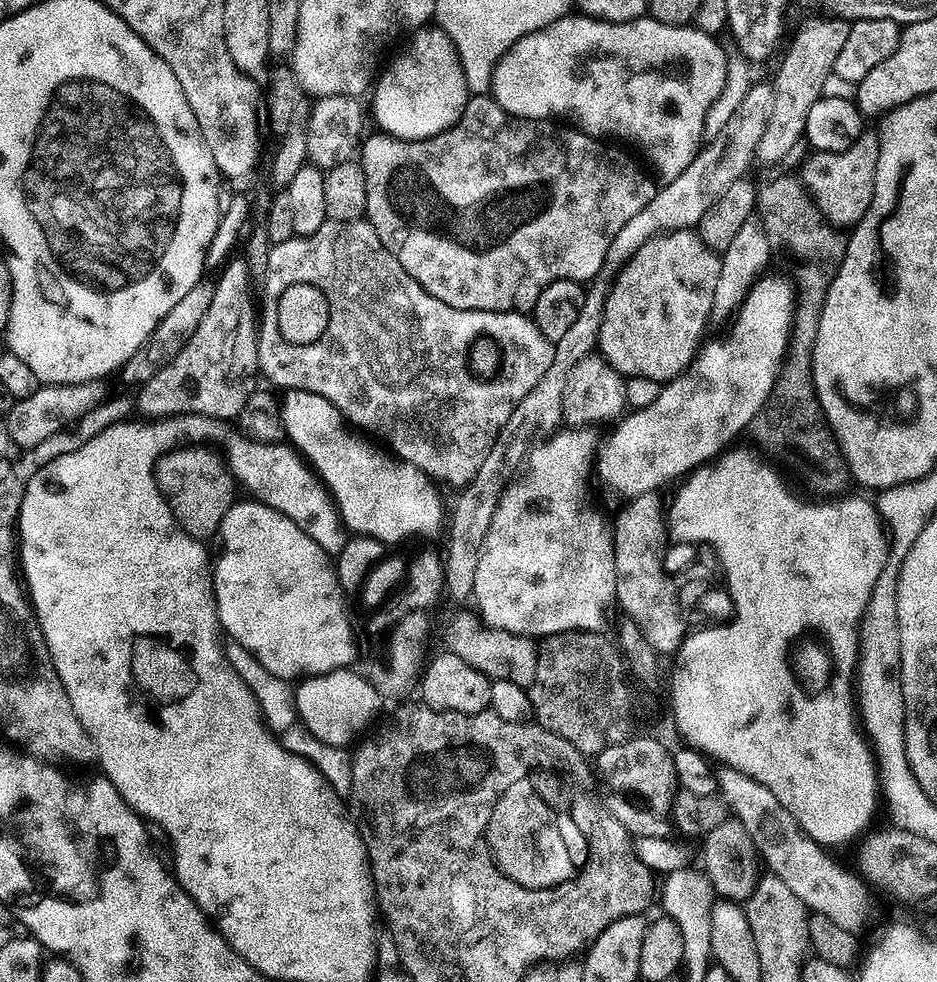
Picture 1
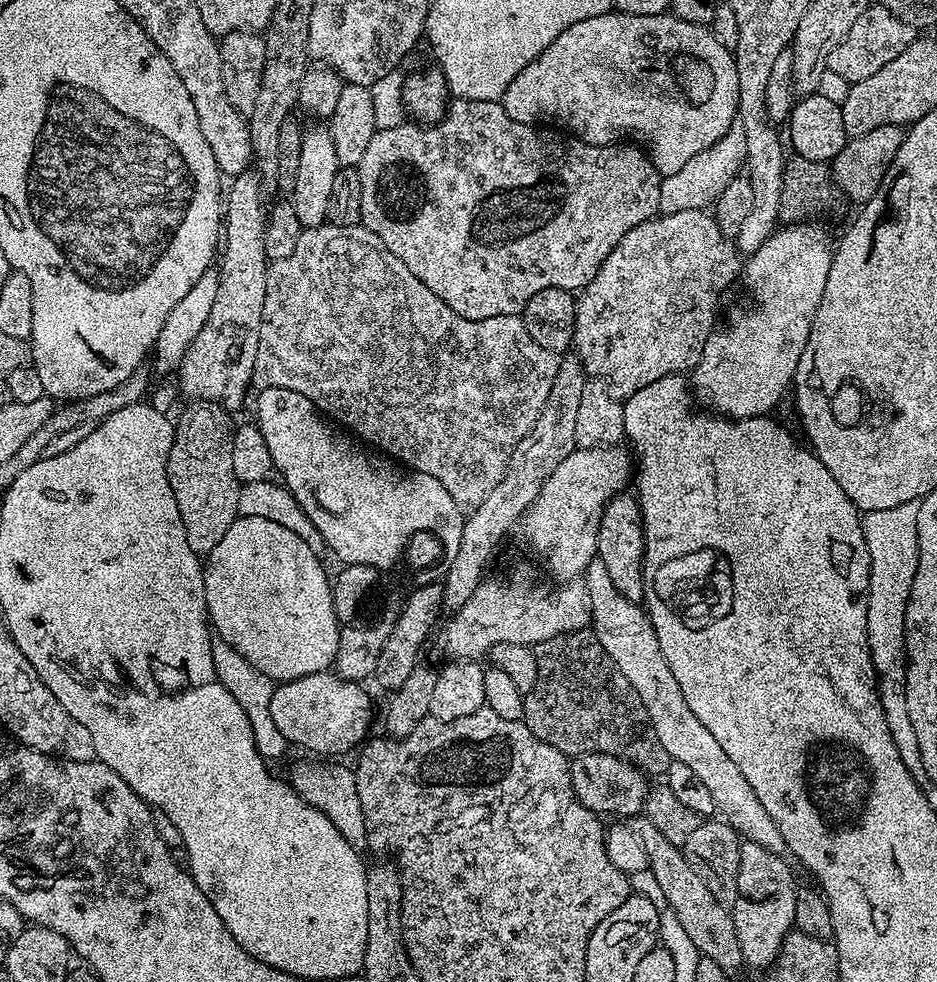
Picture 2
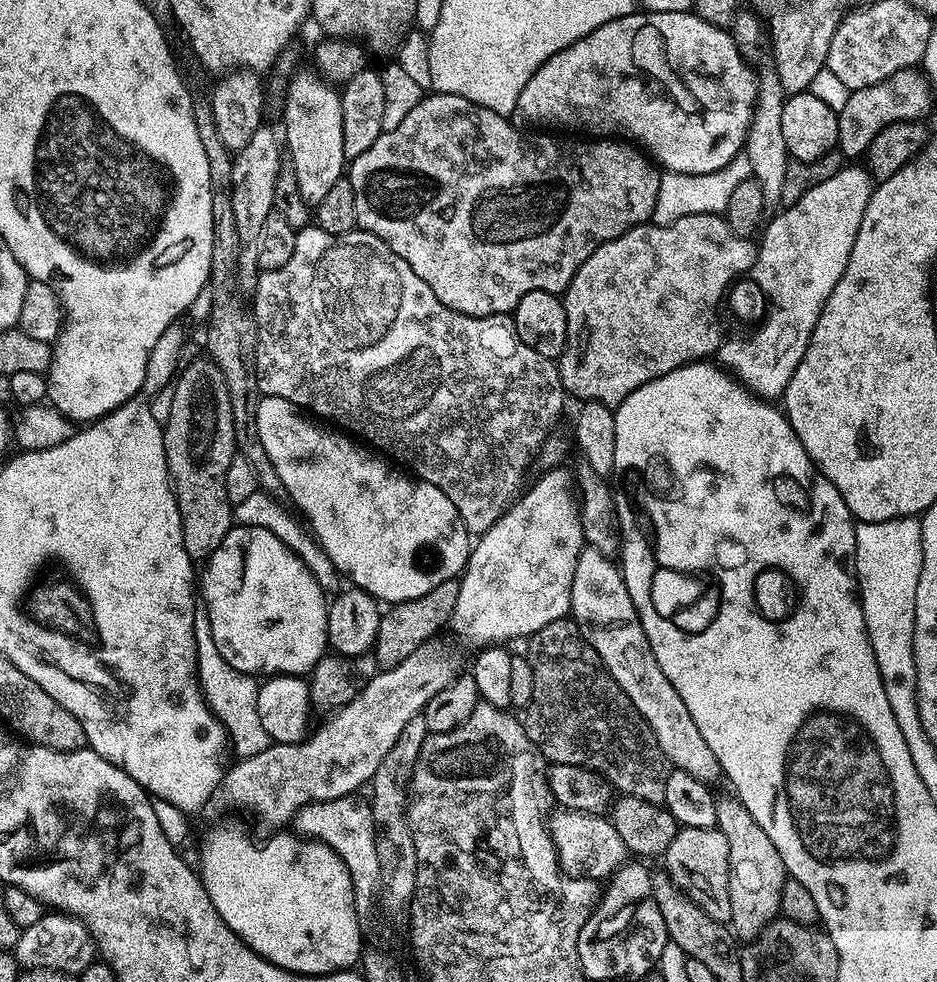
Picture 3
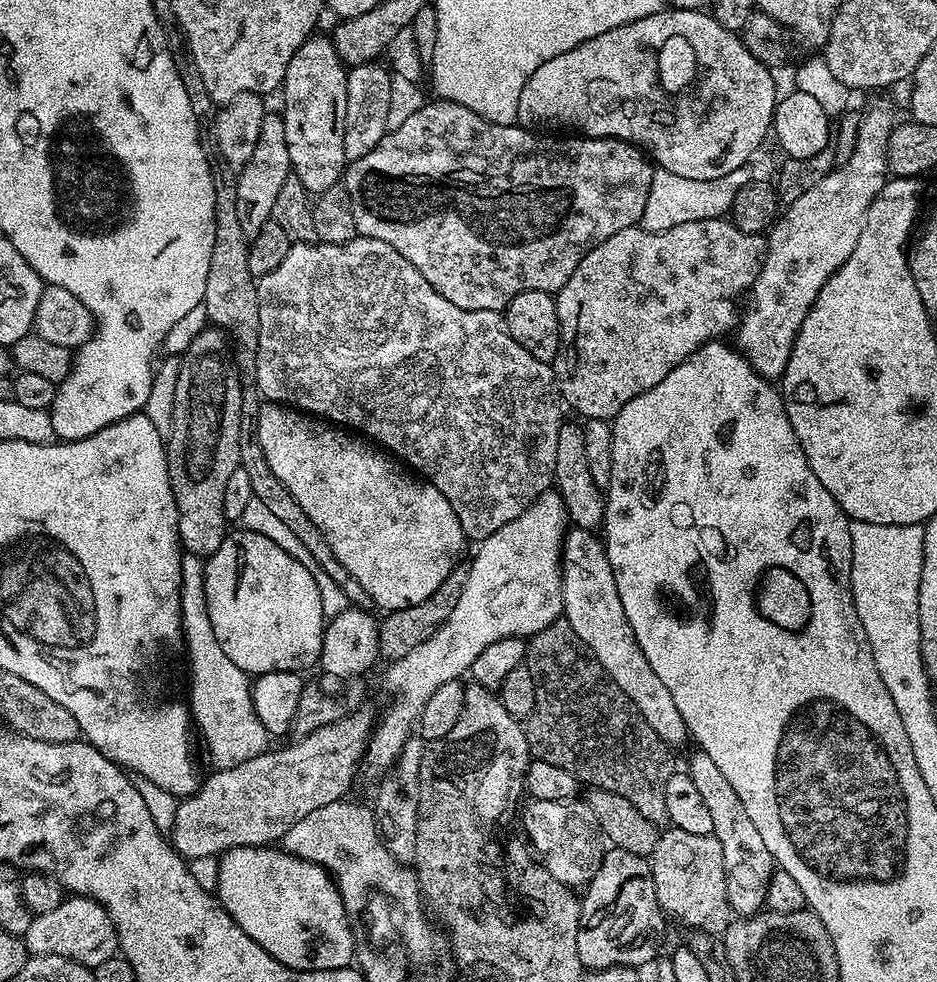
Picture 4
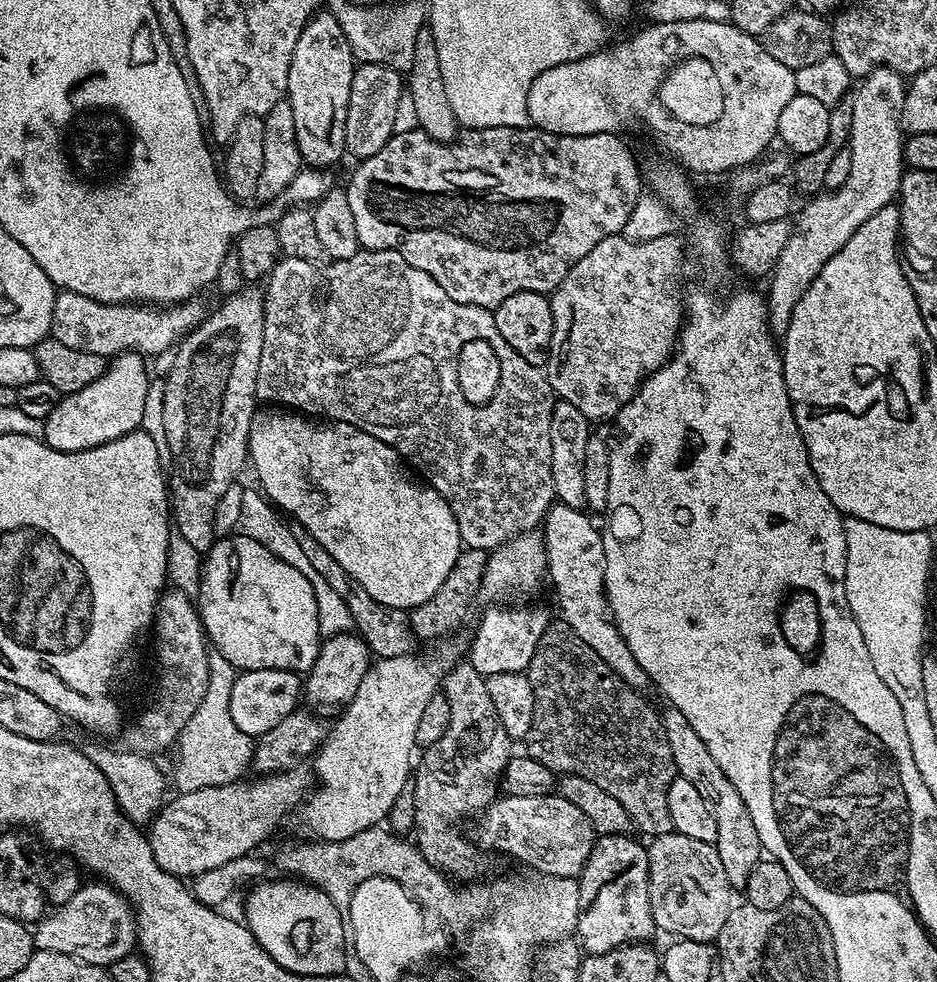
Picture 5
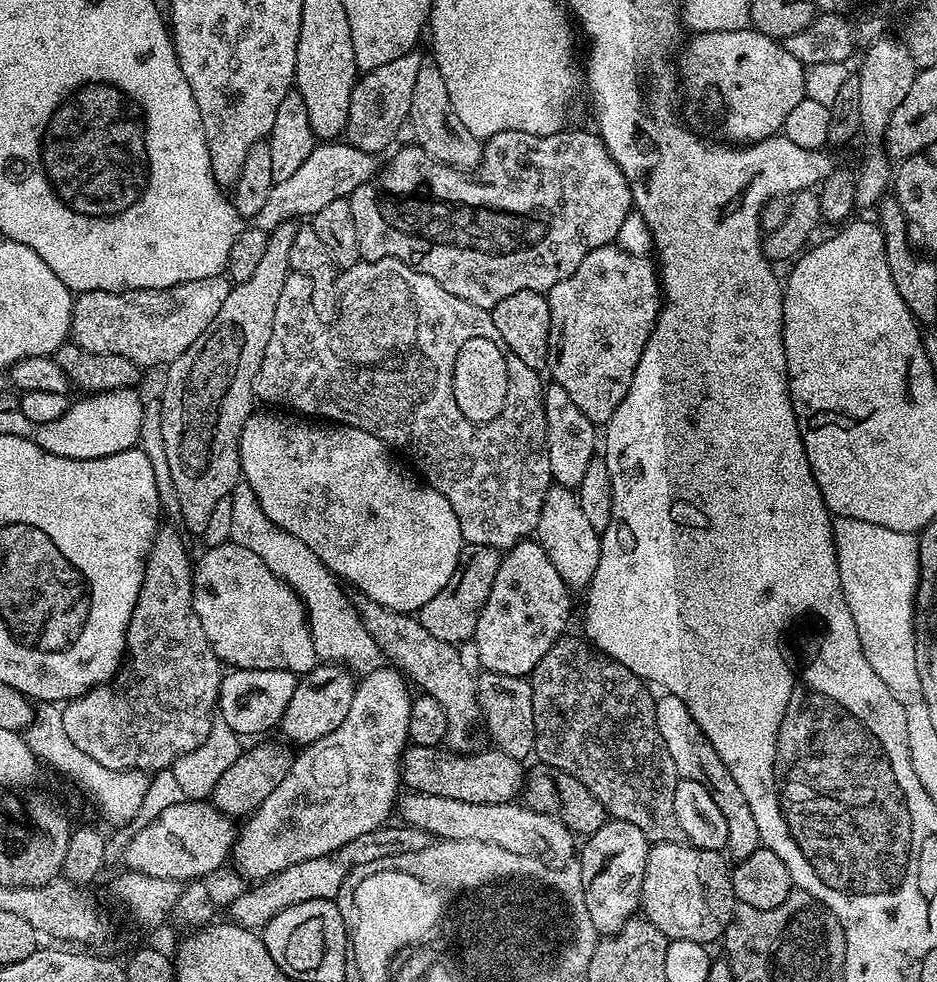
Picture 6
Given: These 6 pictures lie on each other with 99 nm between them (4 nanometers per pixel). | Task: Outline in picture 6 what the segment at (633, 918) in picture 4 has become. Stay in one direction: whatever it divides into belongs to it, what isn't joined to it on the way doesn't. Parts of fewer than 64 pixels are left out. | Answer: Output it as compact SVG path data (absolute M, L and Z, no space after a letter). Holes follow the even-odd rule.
M609 819L593 836L587 837L583 841L584 849L579 849L578 856L584 861L580 864L580 880L584 883L582 895L586 902L588 918L592 923L592 928L598 934L611 934L617 932L620 927L633 919L641 911L640 906L640 887L644 877L644 867L646 866L646 857L650 847L648 839L630 822Z

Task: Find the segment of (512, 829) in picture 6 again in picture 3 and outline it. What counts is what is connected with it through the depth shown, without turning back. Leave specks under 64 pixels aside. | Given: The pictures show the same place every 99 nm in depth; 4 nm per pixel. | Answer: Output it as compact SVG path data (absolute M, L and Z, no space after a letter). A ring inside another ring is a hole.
M560 810L551 817L550 831L561 869L569 876L585 877L593 882L603 881L620 869L629 855L618 830L614 830L611 819L604 814Z

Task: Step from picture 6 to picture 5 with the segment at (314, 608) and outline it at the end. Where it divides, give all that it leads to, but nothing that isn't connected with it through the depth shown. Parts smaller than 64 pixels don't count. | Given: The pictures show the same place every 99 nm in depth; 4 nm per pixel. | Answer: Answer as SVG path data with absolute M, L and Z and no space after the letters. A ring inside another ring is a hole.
M245 490L242 494L242 510L239 511L238 517L239 535L254 538L254 542L262 542L262 546L266 546L266 550L270 550L278 558L282 558L282 562L294 566L307 580L312 582L318 602L318 626L321 637L327 638L336 636L340 632L349 631L353 627L353 622L350 618L350 610L346 610L346 602L342 602L342 598L338 598L338 593L325 580L316 576L314 566L310 566L310 558L306 558L306 554L302 554L302 546L298 546L298 542L293 538L291 527L287 523L284 525L285 517L273 507L267 496L259 491L256 492Z

